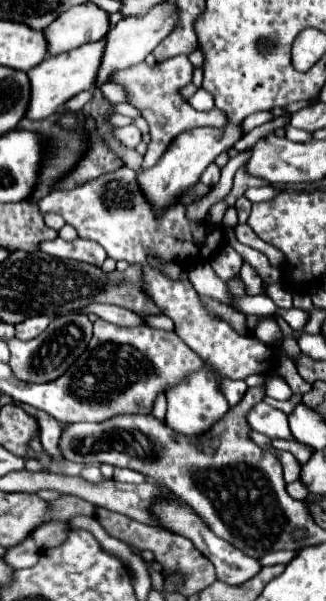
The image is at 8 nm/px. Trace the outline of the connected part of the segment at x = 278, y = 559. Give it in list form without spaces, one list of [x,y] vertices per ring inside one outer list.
[[[273,551],[273,553],[267,553],[265,557],[261,557],[261,565],[267,567],[267,565],[277,565],[277,563],[283,563],[287,565],[287,561],[295,555],[297,551]]]

